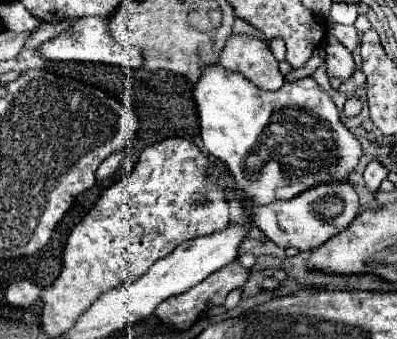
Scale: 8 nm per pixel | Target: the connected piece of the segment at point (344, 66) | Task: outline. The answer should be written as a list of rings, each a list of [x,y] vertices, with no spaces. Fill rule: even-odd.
[[[326,38],[324,50],[328,54],[326,66],[328,66],[328,76],[330,76],[332,88],[338,88],[342,82],[346,82],[354,74],[354,68],[356,68],[354,58],[336,38]]]

